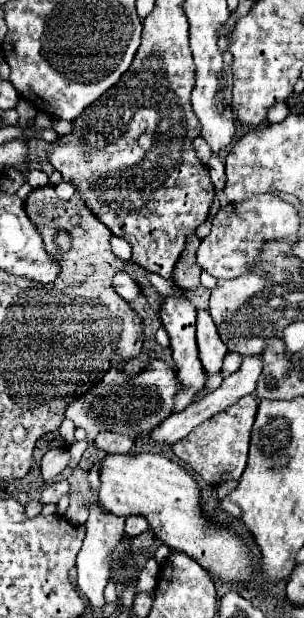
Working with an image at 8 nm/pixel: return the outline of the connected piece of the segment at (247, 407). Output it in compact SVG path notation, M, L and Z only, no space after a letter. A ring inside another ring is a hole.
M247 395L243 399L239 399L235 405L231 405L229 409L217 413L215 417L207 419L205 423L201 423L195 431L191 431L185 439L177 441L173 445L173 453L185 461L191 469L195 469L195 473L199 473L207 483L211 485L219 485L223 481L229 479L241 479L245 467L247 467L247 451L249 451L249 433L251 433L251 425L255 421L255 411L257 411L257 399L253 395ZM209 427L223 427L223 431L219 429L209 429Z

